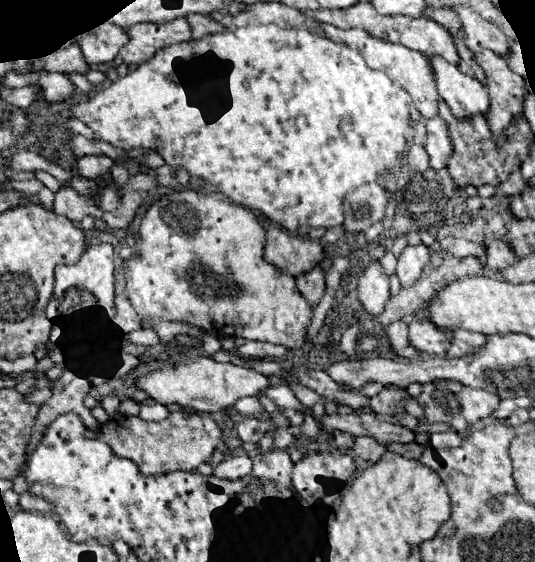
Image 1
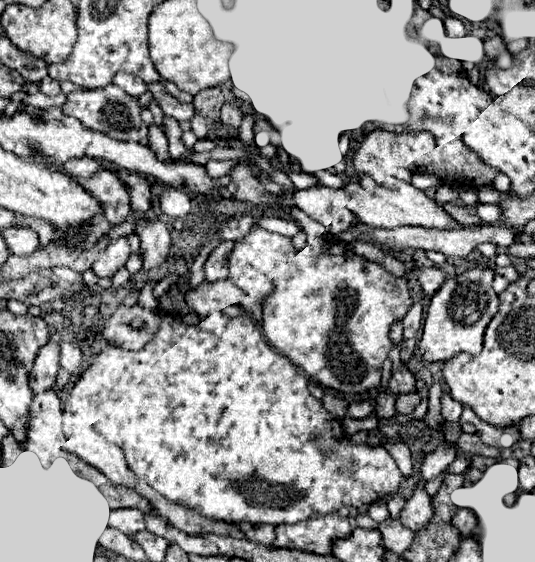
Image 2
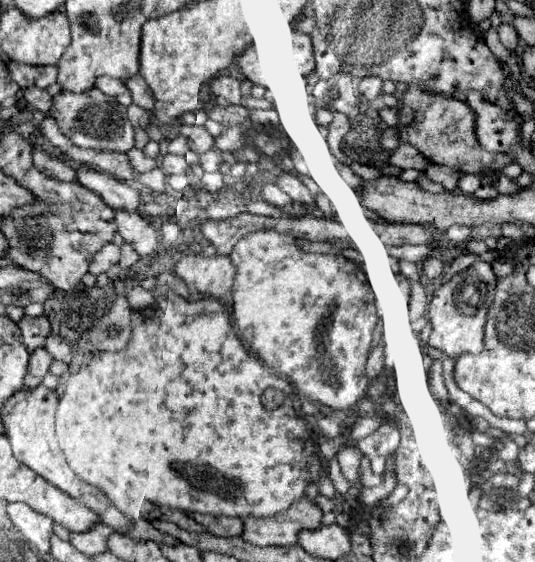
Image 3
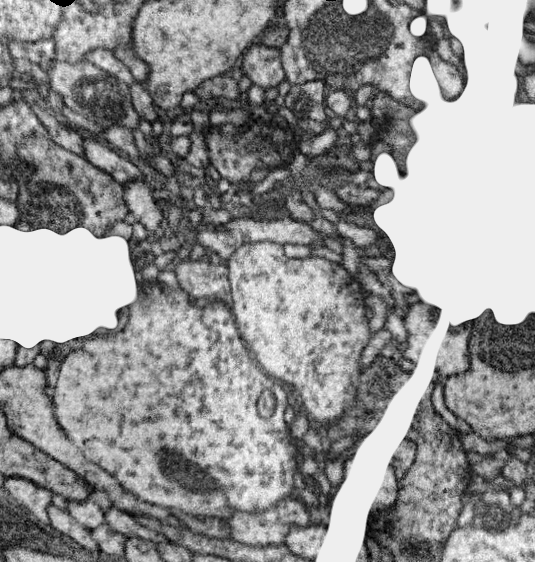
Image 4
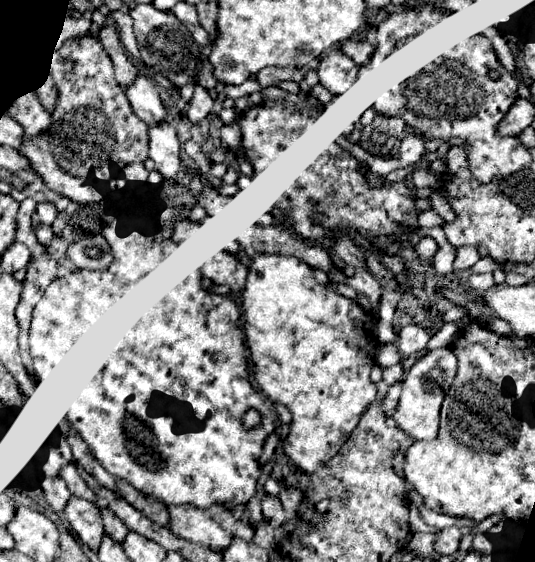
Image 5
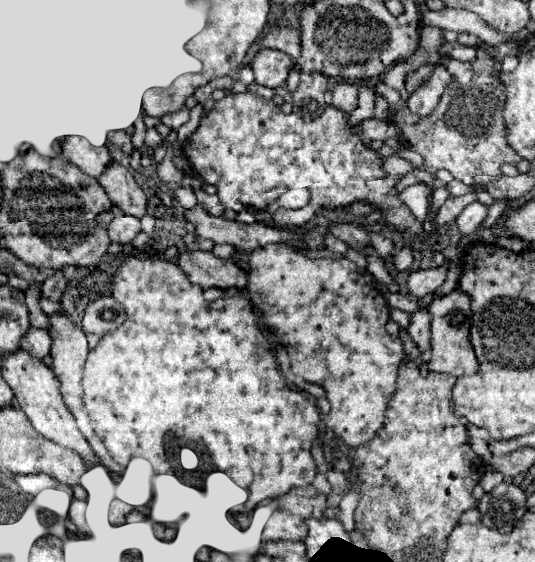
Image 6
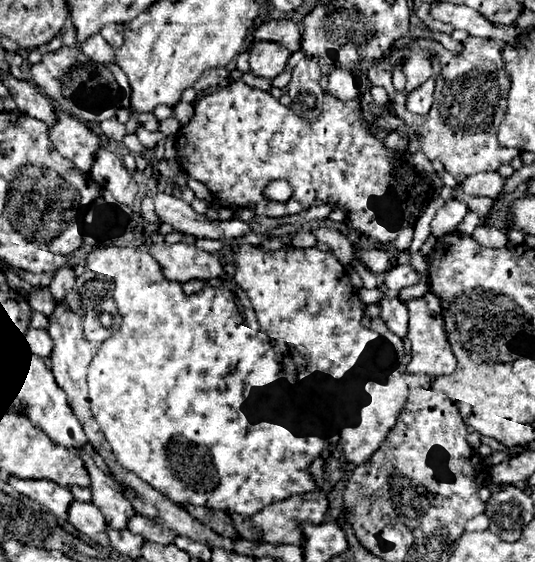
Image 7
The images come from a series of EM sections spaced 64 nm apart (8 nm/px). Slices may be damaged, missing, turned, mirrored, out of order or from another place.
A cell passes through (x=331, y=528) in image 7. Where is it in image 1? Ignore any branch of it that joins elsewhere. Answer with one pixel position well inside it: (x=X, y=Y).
(x=98, y=43)

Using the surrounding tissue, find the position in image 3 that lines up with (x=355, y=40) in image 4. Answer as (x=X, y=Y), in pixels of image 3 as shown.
(x=386, y=26)

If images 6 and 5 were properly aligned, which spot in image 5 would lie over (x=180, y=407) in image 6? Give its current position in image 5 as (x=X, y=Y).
(x=143, y=379)

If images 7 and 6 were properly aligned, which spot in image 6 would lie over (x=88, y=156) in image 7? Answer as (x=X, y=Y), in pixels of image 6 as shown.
(x=93, y=163)

